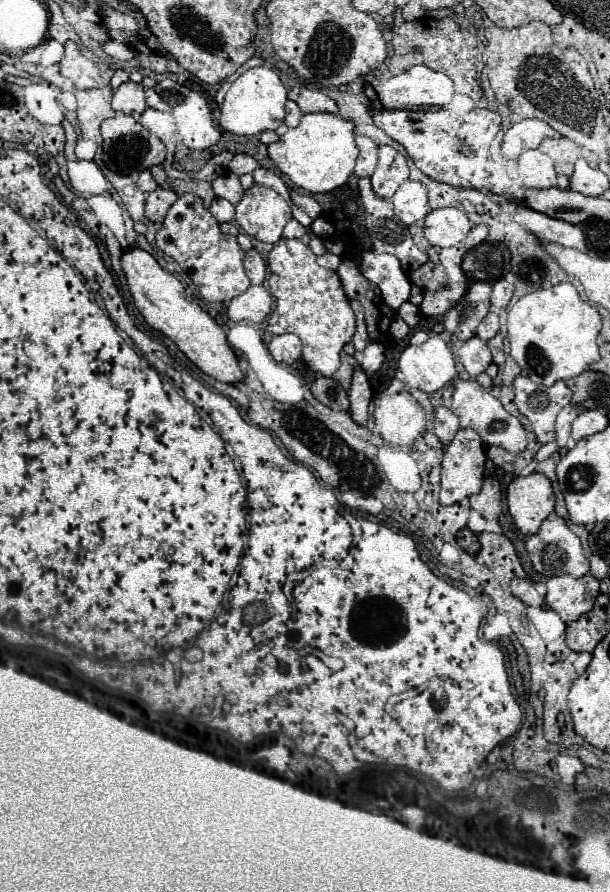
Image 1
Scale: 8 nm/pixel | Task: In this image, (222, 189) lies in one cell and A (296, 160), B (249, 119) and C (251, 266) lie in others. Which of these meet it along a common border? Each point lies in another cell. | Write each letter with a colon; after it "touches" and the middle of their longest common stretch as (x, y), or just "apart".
A: apart
B: apart
C: apart

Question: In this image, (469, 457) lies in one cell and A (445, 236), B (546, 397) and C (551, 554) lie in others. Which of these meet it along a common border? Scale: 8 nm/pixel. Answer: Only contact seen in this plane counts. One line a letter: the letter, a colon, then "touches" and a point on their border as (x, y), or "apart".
A: apart
B: apart
C: apart

